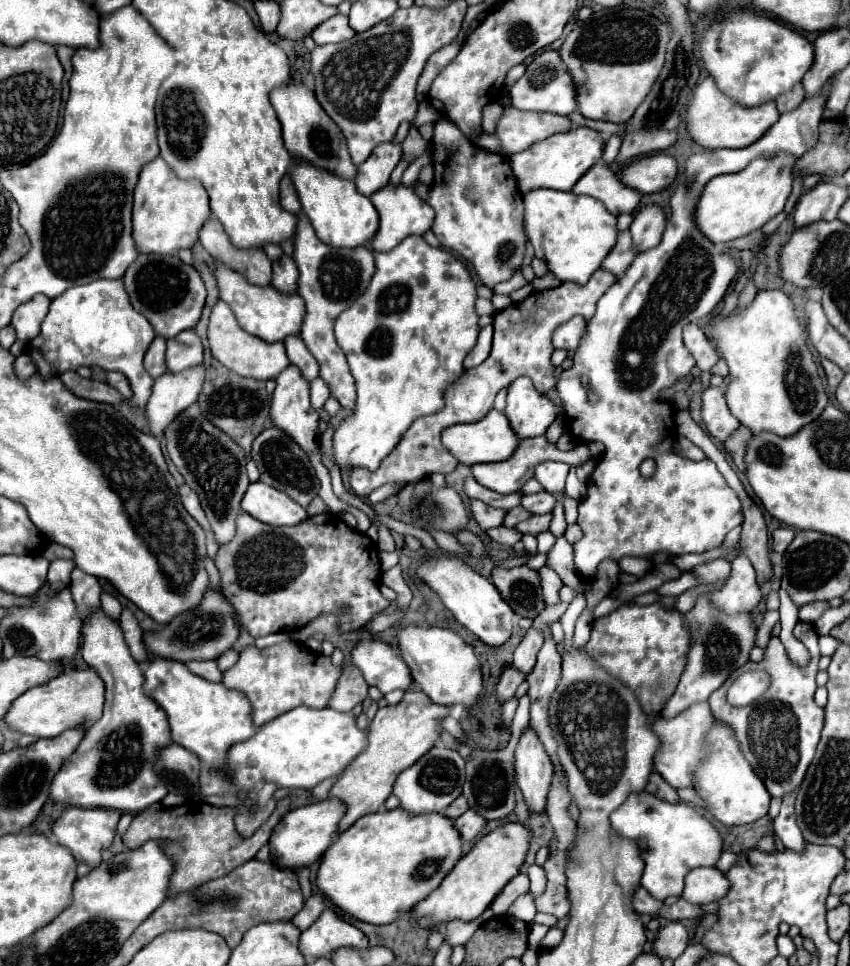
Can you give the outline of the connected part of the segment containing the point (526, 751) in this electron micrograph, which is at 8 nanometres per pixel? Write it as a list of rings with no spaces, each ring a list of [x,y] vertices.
[[[526,726],[516,746],[514,770],[528,808],[534,812],[544,812],[554,768],[538,734],[530,726]]]

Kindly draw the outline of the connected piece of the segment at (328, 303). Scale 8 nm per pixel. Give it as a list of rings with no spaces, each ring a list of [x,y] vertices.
[[[298,214],[298,228],[294,234],[294,254],[292,254],[296,266],[298,266],[298,294],[306,302],[306,316],[300,328],[300,336],[306,342],[308,350],[314,354],[314,358],[320,364],[320,376],[328,382],[332,388],[332,396],[340,400],[340,404],[348,410],[354,406],[354,378],[348,370],[348,362],[342,354],[342,350],[336,344],[334,338],[334,322],[352,302],[362,294],[364,288],[368,288],[368,282],[372,280],[372,274],[376,270],[374,258],[370,248],[360,246],[356,250],[332,250],[332,246],[320,242],[316,238],[316,232],[312,230],[312,224],[308,222],[306,214]]]

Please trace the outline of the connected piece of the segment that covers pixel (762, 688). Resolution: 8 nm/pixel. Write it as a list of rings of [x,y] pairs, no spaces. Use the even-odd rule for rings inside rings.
[[[748,670],[748,672],[742,672],[732,682],[726,698],[732,706],[748,706],[756,698],[760,698],[768,690],[768,686],[770,686],[770,678],[764,670]]]

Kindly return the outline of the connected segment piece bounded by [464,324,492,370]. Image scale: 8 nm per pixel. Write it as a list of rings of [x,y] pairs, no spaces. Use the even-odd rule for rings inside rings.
[[[488,324],[488,326],[484,326],[484,328],[480,330],[476,346],[468,352],[468,356],[466,356],[466,360],[464,360],[464,368],[468,370],[468,368],[480,366],[480,364],[488,358],[490,348],[492,348],[492,324]]]

